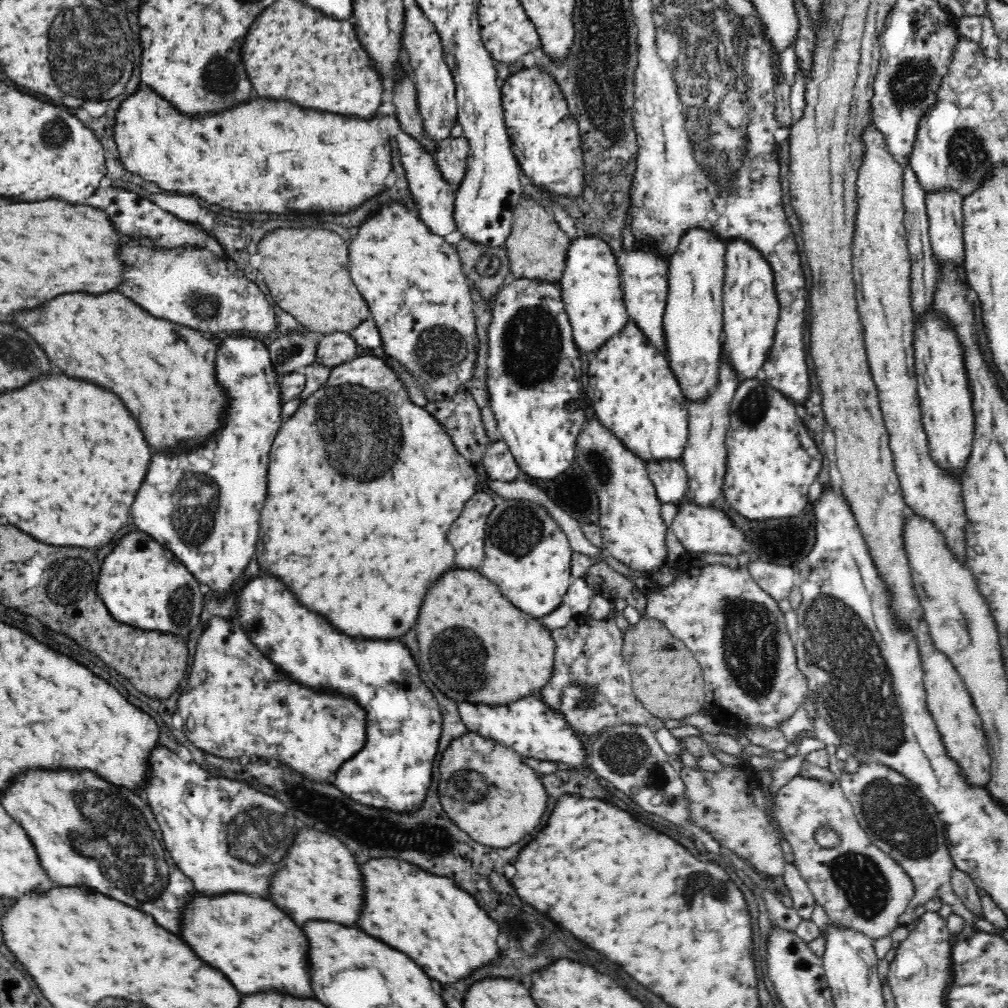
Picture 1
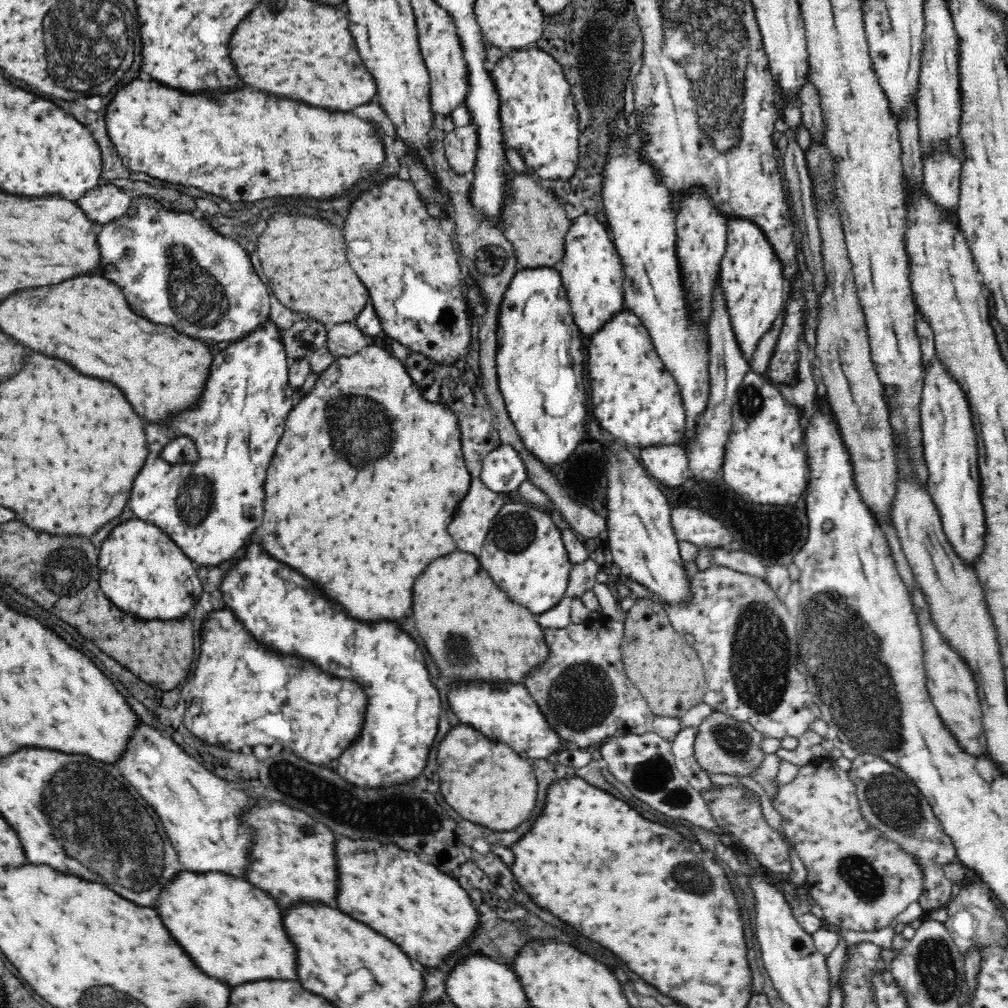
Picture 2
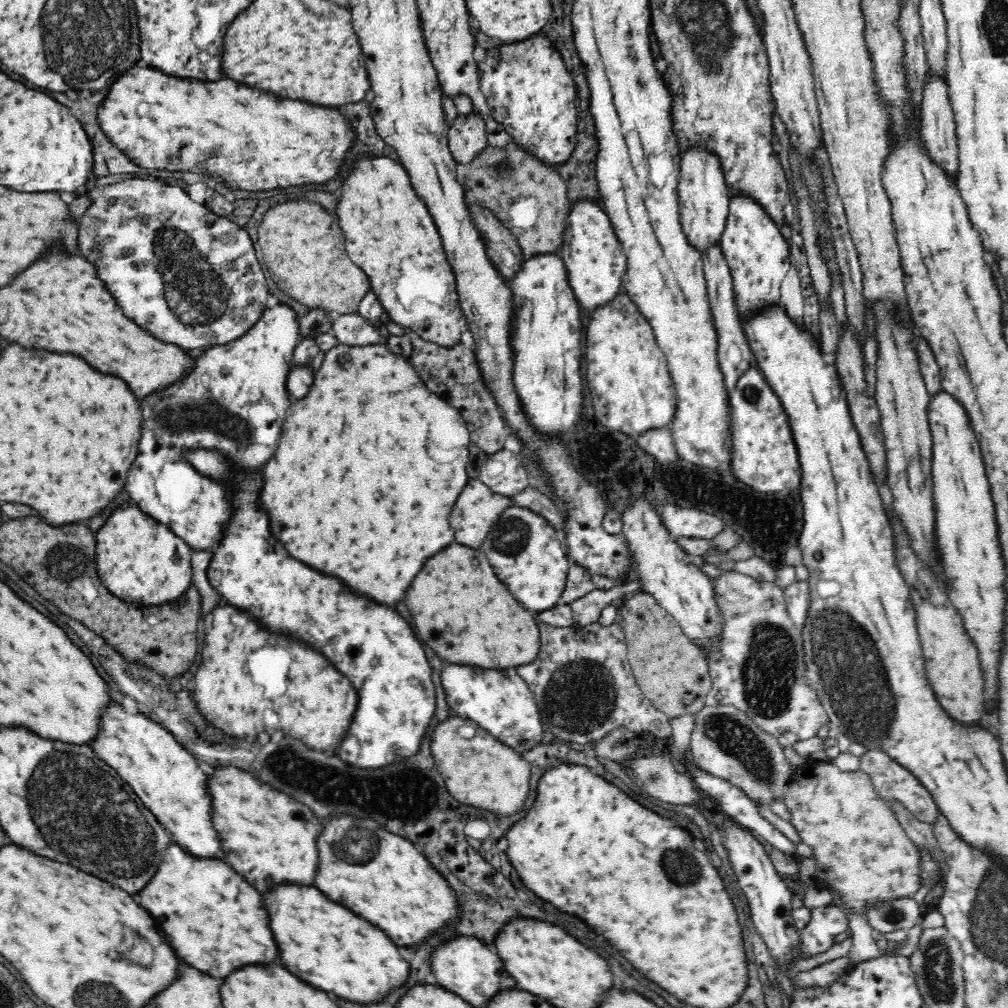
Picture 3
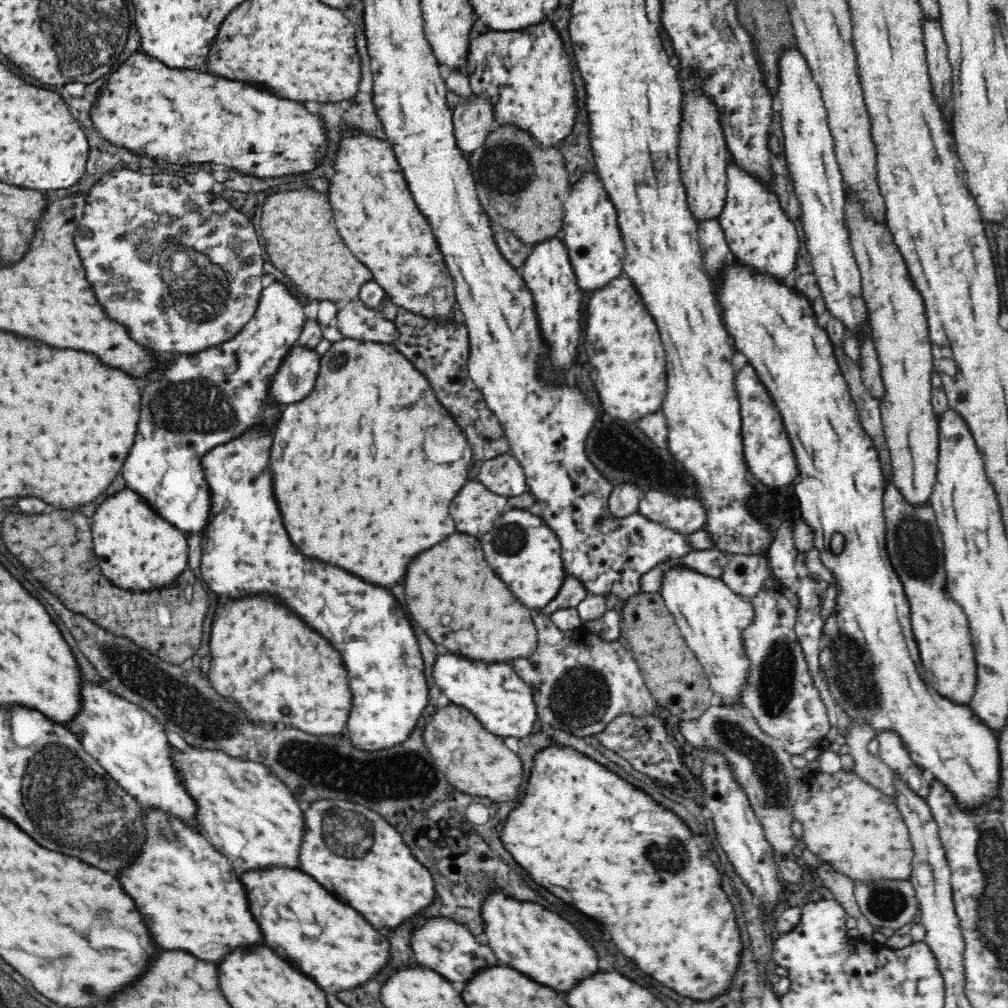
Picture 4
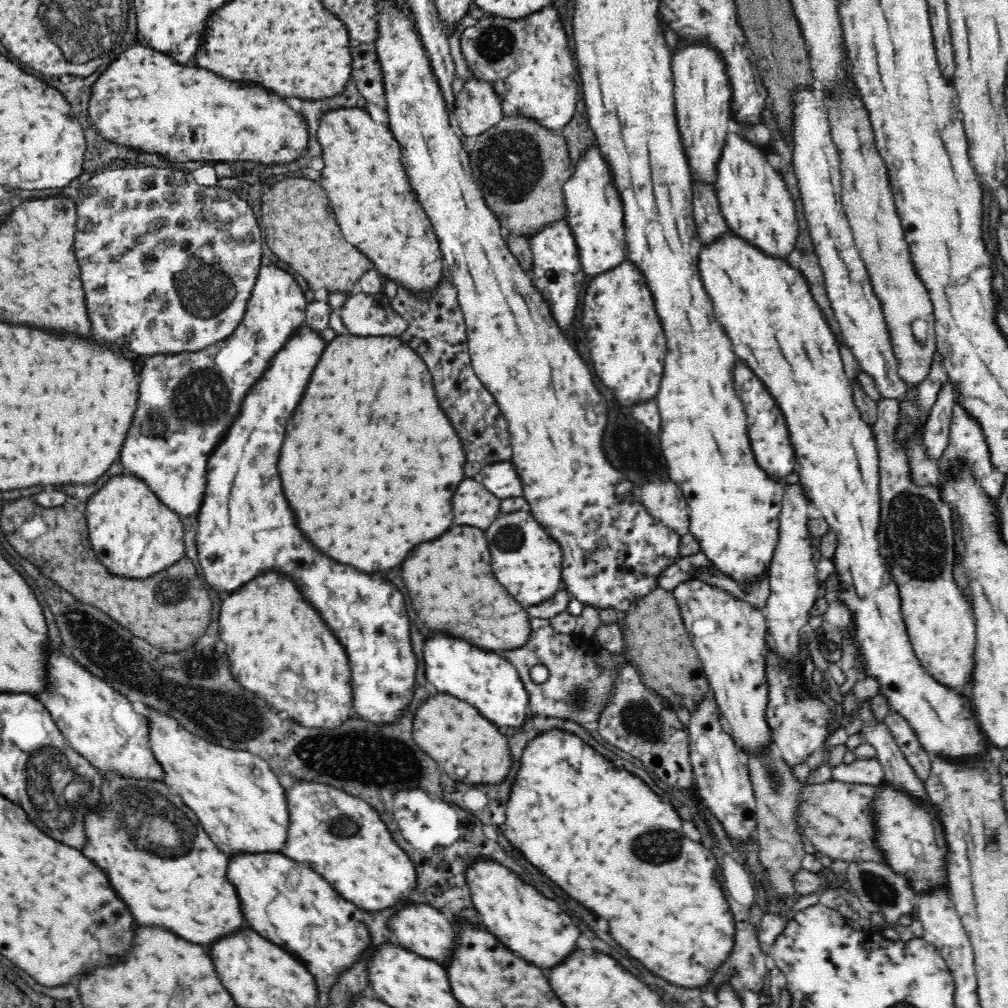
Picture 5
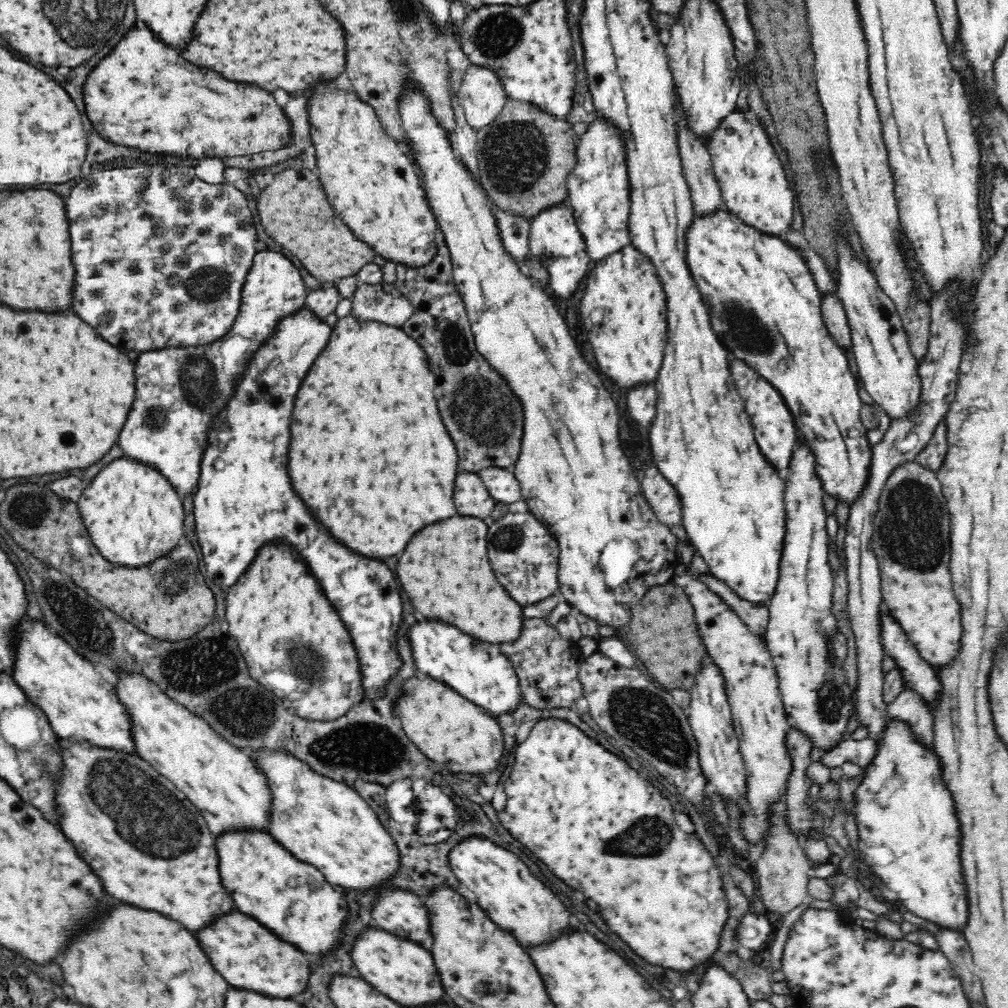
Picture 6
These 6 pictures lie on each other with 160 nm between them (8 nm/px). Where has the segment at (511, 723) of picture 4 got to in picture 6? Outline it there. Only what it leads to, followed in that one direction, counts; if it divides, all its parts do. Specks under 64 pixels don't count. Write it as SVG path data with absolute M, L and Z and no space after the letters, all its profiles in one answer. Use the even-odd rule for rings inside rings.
M418 620L406 628L412 659L420 674L448 683L467 700L475 702L493 716L514 710L521 697L519 680L511 661L500 653L499 644L474 640L456 626L442 620Z

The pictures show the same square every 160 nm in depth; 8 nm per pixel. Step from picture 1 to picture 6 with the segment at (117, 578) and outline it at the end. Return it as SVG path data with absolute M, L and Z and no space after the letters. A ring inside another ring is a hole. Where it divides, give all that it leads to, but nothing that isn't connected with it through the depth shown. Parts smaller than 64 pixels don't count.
M126 454L108 463L86 485L78 500L79 513L87 528L88 534L96 548L113 563L129 567L139 567L162 558L168 550L179 543L184 534L183 497L163 471L139 459Z

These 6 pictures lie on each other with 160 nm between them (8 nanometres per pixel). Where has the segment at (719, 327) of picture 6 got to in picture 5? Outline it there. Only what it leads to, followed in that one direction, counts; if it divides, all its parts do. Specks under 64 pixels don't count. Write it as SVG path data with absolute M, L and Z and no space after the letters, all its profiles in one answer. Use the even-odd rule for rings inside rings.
M732 229L724 231L719 237L716 237L709 243L702 244L701 249L697 254L697 265L700 281L704 284L704 289L706 289L709 300L712 303L715 319L721 324L721 328L724 329L724 332L731 340L735 356L740 363L751 368L752 372L755 373L764 385L766 385L766 388L772 393L772 396L776 399L776 403L778 403L778 406L784 413L784 418L788 424L788 430L790 431L792 445L794 445L794 450L796 451L796 462L799 464L799 481L803 483L804 490L807 491L810 501L812 501L813 506L815 506L817 516L824 518L828 524L828 528L834 529L834 531L838 533L836 550L831 557L831 560L836 568L835 571L838 574L840 586L845 588L845 591L841 593L840 596L846 603L848 603L850 610L854 611L854 617L852 618L853 623L851 623L849 631L856 650L860 650L860 654L863 654L862 657L860 657L860 654L856 654L858 667L861 667L862 664L865 664L865 666L868 667L868 676L878 680L881 684L880 694L885 694L889 699L890 710L902 713L902 715L910 721L910 725L914 727L914 731L916 731L916 735L918 735L918 741L924 745L924 749L926 749L928 754L932 757L936 755L946 755L948 758L968 758L968 755L977 755L983 749L983 741L981 740L981 733L973 720L973 712L969 708L969 703L963 697L960 697L960 694L958 694L956 690L948 688L946 685L932 677L932 675L922 667L920 660L916 657L913 647L911 646L905 622L903 621L903 616L901 615L899 607L900 599L899 594L897 593L897 584L890 574L890 569L888 568L884 557L880 554L879 542L876 538L879 525L879 512L881 511L879 505L879 447L877 446L872 426L864 422L860 411L857 409L856 403L854 402L855 390L852 388L852 381L848 379L844 373L844 362L842 362L842 356L840 356L839 342L836 339L834 332L830 329L830 325L828 325L822 310L818 307L816 300L814 300L814 296L812 296L812 292L810 291L810 286L808 286L808 280L806 280L800 269L796 270L796 268L790 266L787 257L776 257L776 255L768 254L767 251L760 249L760 247L752 245L748 239L740 237L740 235L736 234Z

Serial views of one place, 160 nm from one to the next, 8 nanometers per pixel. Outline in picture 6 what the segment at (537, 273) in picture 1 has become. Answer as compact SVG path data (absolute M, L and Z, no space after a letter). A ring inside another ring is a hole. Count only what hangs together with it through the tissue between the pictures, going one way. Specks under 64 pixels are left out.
M508 98L497 117L477 131L477 158L480 168L480 185L490 202L501 210L522 214L532 219L545 207L551 207L568 199L567 179L577 162L577 134L567 118L556 117L540 109L536 104Z

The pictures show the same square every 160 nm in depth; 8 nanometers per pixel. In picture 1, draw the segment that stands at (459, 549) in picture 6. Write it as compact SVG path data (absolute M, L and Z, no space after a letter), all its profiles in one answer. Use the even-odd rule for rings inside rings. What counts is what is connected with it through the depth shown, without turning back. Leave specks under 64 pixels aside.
M450 568L446 570L438 580L432 582L432 586L428 588L428 592L424 594L422 598L422 604L420 604L420 616L418 616L418 624L416 624L416 634L418 634L418 642L420 642L420 650L422 650L422 664L424 664L422 670L426 668L428 672L427 676L450 698L454 698L454 701L460 702L496 702L496 706L500 702L510 702L518 696L524 696L524 694L532 694L534 690L540 690L550 674L552 674L552 666L554 666L554 642L552 642L552 636L548 628L544 628L536 618L532 618L530 614L524 614L522 610L518 610L508 598L502 596L502 592L498 590L498 586L490 580L486 580L478 570L474 568Z

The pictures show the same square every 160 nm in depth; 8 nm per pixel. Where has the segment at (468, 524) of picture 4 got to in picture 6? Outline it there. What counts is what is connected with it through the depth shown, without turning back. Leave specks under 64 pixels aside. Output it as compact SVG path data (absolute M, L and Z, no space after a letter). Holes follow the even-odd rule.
M464 472L464 474L456 476L454 502L456 502L458 514L478 516L478 518L489 516L489 512L495 507L496 503L490 498L480 476L472 474L472 472Z

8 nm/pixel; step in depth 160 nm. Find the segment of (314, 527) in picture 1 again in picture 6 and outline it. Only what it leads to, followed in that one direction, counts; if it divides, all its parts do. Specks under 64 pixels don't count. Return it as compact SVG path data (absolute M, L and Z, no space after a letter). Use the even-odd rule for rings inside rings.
M352 313L338 318L333 330L330 344L316 358L316 362L308 370L296 394L296 402L292 410L292 446L290 446L292 484L296 486L296 492L304 498L304 502L308 502L308 506L314 510L314 514L332 530L332 534L336 534L336 538L340 538L344 544L348 544L360 554L366 554L370 558L384 558L404 550L404 546L408 544L408 540L418 528L426 526L428 522L444 520L456 514L456 504L452 502L452 486L458 472L456 448L438 416L436 398L434 398L436 380L434 374L430 372L423 346L420 346L414 338L410 338L403 327L392 326L378 320L360 321Z

